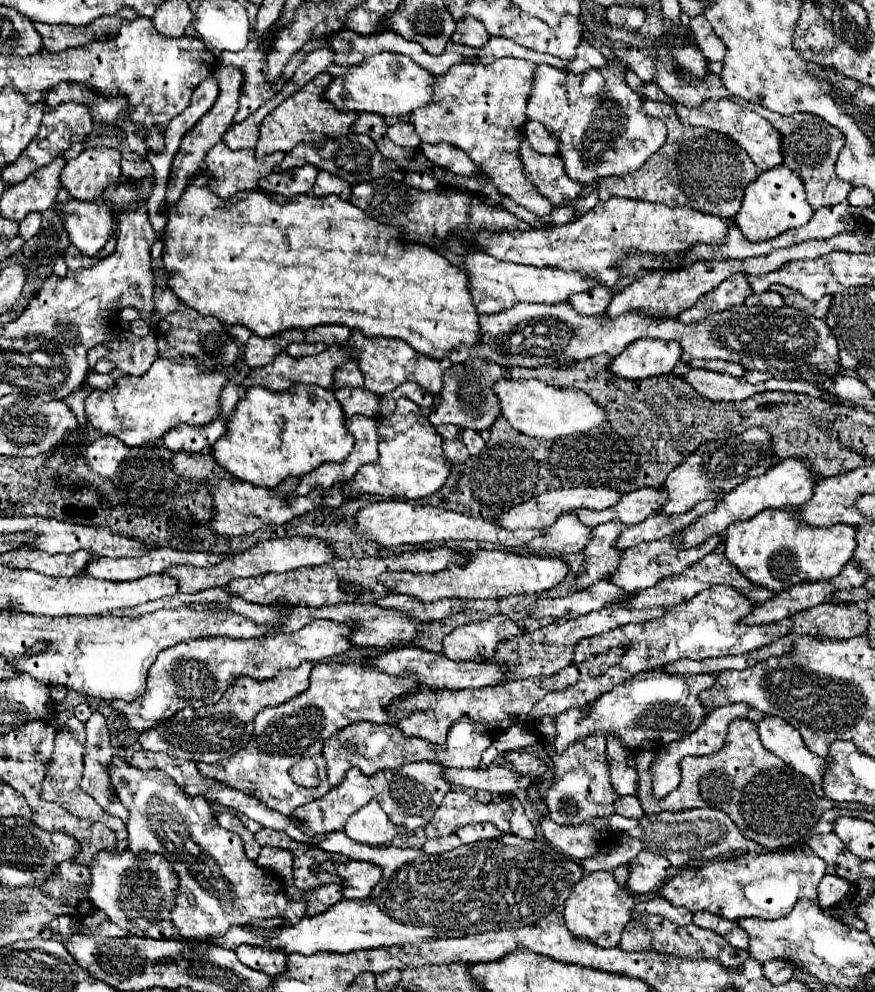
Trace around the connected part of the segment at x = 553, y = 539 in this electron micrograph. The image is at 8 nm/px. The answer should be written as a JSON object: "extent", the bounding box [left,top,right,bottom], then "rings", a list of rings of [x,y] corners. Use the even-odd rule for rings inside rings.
{"extent":[526,512,590,556],"rings":[[[570,512],[562,514],[552,526],[546,528],[544,536],[534,538],[526,544],[526,548],[530,552],[536,550],[538,554],[564,556],[580,552],[582,546],[586,546],[586,542],[590,542],[590,528],[584,526],[574,512]]]}

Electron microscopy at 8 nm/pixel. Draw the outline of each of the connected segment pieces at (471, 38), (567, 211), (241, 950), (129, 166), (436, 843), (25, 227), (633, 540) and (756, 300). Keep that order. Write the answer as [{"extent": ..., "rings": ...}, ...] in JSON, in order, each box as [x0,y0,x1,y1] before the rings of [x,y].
[{"extent":[450,18,490,48],"rings":[[[466,18],[466,20],[456,22],[456,34],[450,40],[466,44],[470,48],[480,48],[480,46],[484,46],[484,42],[490,40],[490,34],[482,26],[482,22]]]},{"extent":[552,206,574,224],"rings":[[[560,206],[560,208],[552,210],[552,218],[556,224],[566,224],[572,220],[572,216],[574,216],[574,208],[570,208],[570,206]]]},{"extent":[236,946,286,976],"rings":[[[238,946],[236,950],[238,958],[242,964],[246,964],[252,970],[278,976],[286,970],[286,954],[284,952],[268,952],[262,948],[252,948],[252,946]]]},{"extent":[122,160,154,180],"rings":[[[122,160],[122,176],[124,178],[130,178],[130,180],[140,180],[140,178],[146,178],[150,176],[154,170],[150,166],[148,160]]]},{"extent":[424,834,462,854],"rings":[[[450,834],[450,836],[440,838],[440,840],[428,840],[428,842],[424,844],[424,850],[426,850],[428,854],[444,854],[444,852],[454,850],[454,848],[458,848],[458,846],[462,846],[462,840],[460,840],[456,834]]]},{"extent":[20,214,42,240],"rings":[[[28,214],[22,222],[20,222],[20,236],[24,240],[30,240],[32,236],[36,236],[36,232],[40,230],[40,222],[42,222],[42,216],[40,214]]]},{"extent":[616,514,674,550],"rings":[[[652,514],[650,518],[646,518],[640,524],[628,526],[622,536],[618,538],[616,546],[620,550],[626,550],[630,546],[636,546],[640,542],[652,542],[652,540],[660,540],[664,536],[670,536],[674,532],[672,526],[672,518],[666,518],[664,514]]]},{"extent":[746,292,784,308],"rings":[[[762,292],[762,294],[752,294],[746,300],[746,306],[768,306],[768,308],[780,308],[784,306],[784,298],[776,292]]]}]

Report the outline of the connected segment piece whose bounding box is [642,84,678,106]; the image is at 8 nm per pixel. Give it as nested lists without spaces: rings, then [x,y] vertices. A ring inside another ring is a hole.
[[[648,84],[646,88],[648,88],[648,90],[642,92],[644,98],[648,98],[648,100],[660,100],[660,102],[668,102],[668,104],[672,104],[672,106],[678,106],[678,104],[672,102],[672,98],[666,98],[666,94],[664,94],[656,84]]]

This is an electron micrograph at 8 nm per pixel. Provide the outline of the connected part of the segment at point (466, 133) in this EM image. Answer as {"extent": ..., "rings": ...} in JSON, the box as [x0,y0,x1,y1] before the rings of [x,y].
{"extent":[410,58,550,216],"rings":[[[500,58],[492,64],[458,64],[446,74],[434,76],[434,100],[410,114],[418,136],[426,144],[452,144],[464,150],[472,162],[482,166],[498,190],[518,206],[536,216],[550,214],[550,202],[538,194],[522,172],[518,144],[522,142],[522,126],[526,126],[526,102],[532,90],[534,62]]]}

